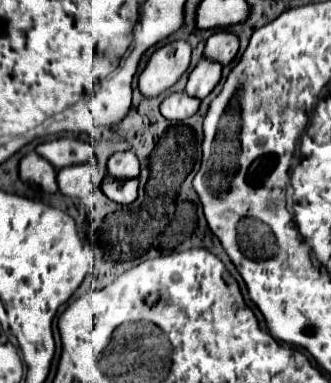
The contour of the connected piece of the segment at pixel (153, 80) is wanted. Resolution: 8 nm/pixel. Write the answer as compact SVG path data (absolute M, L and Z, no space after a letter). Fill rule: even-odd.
M174 41L160 47L148 61L138 79L138 89L144 97L152 99L168 91L190 65L190 45L186 41Z

